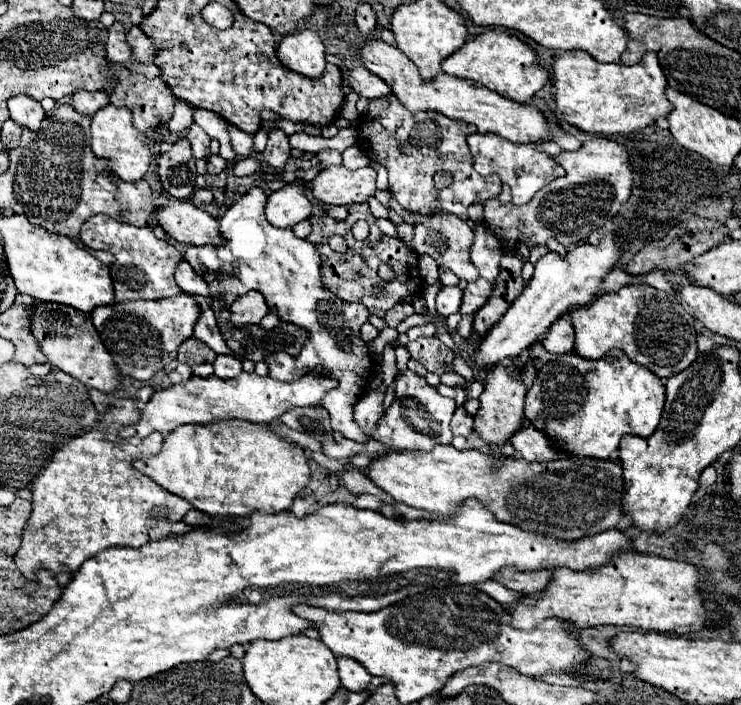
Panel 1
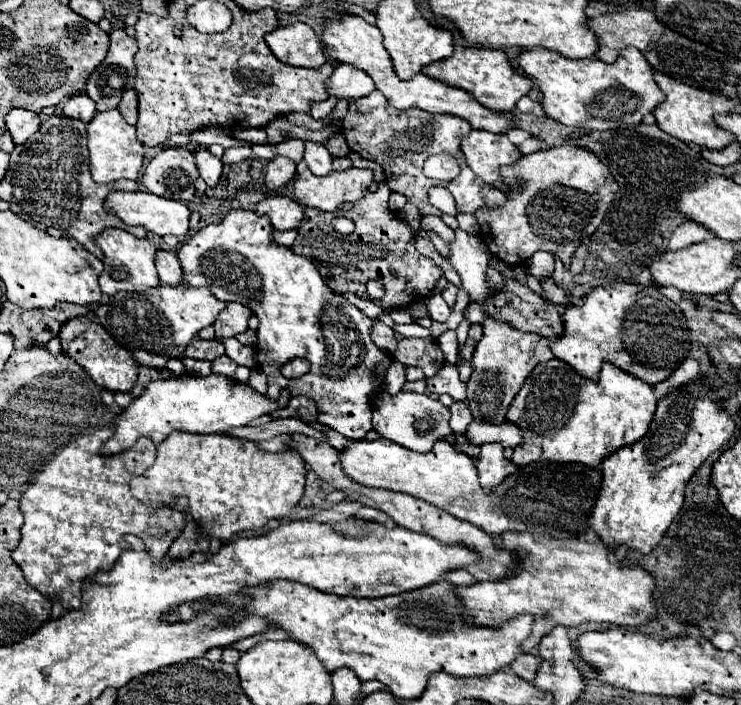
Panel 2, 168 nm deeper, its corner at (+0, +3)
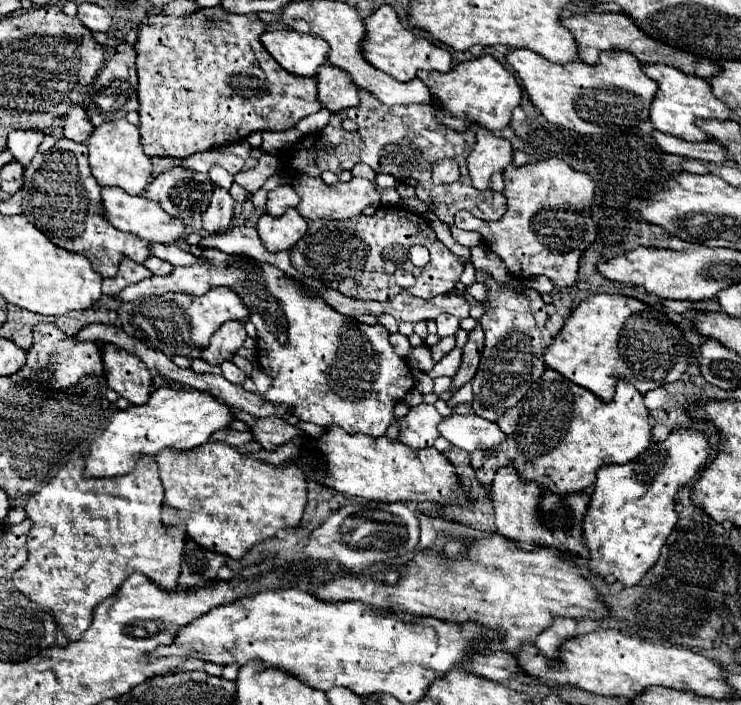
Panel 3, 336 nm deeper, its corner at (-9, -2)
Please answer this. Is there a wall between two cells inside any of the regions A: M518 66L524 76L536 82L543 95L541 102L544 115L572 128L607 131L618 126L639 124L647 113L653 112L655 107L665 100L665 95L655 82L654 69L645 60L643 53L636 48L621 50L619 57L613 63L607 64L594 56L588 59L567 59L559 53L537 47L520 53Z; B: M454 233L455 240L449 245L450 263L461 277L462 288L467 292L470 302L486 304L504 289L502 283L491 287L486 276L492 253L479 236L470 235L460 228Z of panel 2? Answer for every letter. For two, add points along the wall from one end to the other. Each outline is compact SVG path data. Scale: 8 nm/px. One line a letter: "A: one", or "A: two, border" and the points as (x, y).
A: one
B: one

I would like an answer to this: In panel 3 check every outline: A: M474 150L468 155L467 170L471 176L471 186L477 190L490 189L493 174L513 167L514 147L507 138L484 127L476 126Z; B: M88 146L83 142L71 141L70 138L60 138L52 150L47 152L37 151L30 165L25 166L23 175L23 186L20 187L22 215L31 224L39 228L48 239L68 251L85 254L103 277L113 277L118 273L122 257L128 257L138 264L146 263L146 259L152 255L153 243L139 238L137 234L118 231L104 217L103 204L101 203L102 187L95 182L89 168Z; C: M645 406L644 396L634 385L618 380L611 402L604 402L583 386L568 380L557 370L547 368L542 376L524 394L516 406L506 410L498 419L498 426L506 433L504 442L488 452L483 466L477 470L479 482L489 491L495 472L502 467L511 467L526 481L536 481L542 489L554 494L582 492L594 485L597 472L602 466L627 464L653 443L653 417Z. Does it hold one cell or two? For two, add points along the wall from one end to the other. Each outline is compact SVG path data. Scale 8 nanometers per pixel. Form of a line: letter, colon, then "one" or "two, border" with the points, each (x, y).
A: one
B: one
C: one

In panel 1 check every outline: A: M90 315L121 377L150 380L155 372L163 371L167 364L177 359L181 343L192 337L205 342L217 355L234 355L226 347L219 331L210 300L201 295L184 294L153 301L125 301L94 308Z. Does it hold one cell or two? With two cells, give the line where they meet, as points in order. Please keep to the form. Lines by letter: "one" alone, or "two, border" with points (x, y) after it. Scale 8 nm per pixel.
A: two, border (194, 295), (193, 299), (199, 308), (193, 327), (194, 336)

